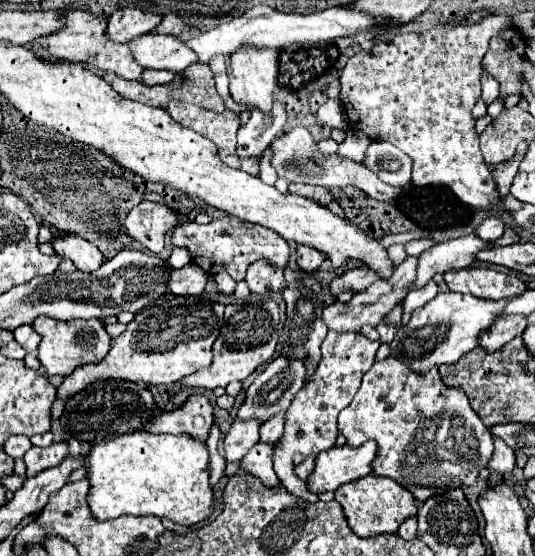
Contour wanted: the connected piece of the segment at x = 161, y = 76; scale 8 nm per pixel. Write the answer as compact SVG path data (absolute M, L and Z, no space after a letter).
M145 70L143 72L143 84L147 84L147 86L169 84L173 78L175 78L175 74L169 70Z

